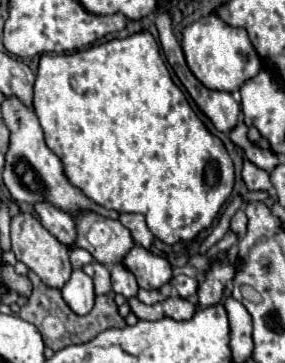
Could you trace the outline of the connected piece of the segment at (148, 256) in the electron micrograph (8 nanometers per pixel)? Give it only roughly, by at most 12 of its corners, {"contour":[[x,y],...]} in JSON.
{"contour":[[135,245],[123,265],[141,289],[173,279],[165,257]]}

